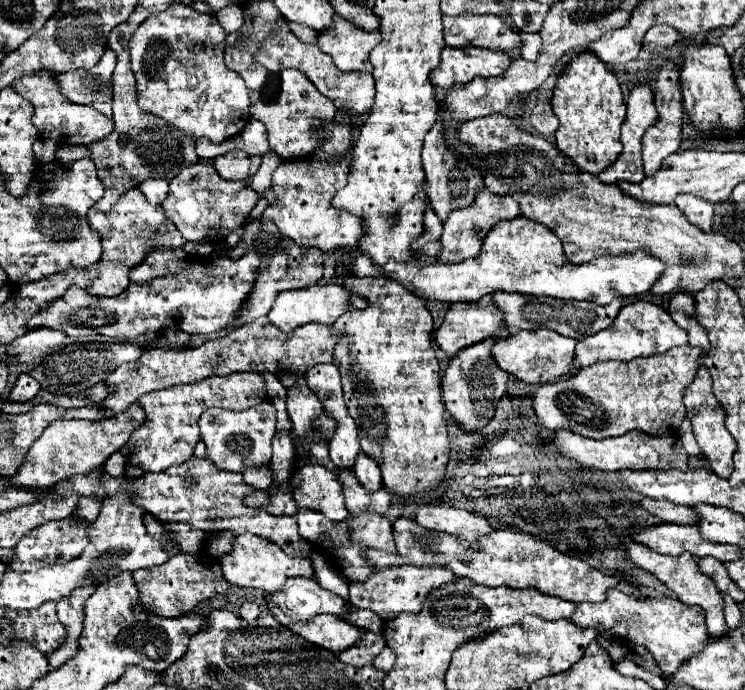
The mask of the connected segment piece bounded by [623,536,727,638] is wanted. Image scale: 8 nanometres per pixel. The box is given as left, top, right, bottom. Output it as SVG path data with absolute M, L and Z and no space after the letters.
M629 536L627 540L623 540L625 546L627 546L627 552L629 552L629 558L639 566L639 568L645 568L649 570L651 574L655 574L663 584L669 586L669 590L673 590L677 594L679 600L683 600L685 604L695 604L695 606L701 606L703 612L705 612L705 622L707 622L707 632L711 638L719 638L719 636L725 636L725 630L727 630L727 624L725 624L725 616L723 616L723 596L721 592L717 590L717 586L713 584L713 580L709 576L705 576L703 572L697 570L697 562L691 554L679 554L679 556L665 556L665 554L659 554L655 550L651 550L649 546L645 544L637 544L633 542Z

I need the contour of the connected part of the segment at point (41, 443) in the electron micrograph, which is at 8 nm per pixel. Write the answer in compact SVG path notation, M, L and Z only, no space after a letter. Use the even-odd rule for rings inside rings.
M131 404L125 412L107 420L55 420L31 444L29 454L25 458L25 468L21 468L17 476L13 476L13 484L45 490L57 480L67 480L73 474L93 472L113 452L121 450L125 440L129 440L133 428L137 428L143 420L145 414L141 412L139 404Z

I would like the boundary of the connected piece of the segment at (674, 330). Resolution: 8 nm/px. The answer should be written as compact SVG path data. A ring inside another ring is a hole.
M639 300L639 302L623 306L609 328L605 328L603 332L597 332L597 334L587 336L587 338L577 342L573 368L579 370L579 368L591 366L591 364L601 362L601 360L629 362L633 358L661 354L661 352L667 352L673 346L683 346L683 344L687 344L687 332L673 322L669 312L663 310L657 304Z

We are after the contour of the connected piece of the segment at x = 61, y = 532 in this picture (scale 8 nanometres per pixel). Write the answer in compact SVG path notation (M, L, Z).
M71 516L63 518L63 520L49 520L49 522L41 524L39 528L29 530L21 538L21 542L15 546L15 554L13 554L13 560L9 566L19 572L25 572L25 570L35 572L47 564L71 560L73 556L79 556L83 552L83 548L87 544L87 528L89 528L87 522L71 518Z

